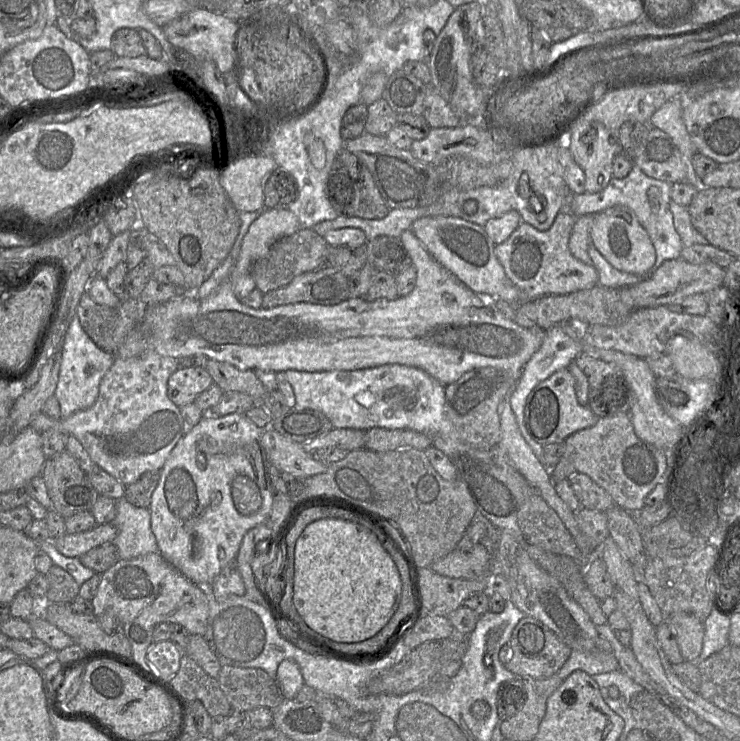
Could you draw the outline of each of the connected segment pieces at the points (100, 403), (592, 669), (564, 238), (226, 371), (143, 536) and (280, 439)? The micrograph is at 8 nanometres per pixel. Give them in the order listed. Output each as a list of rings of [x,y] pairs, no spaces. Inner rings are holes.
[[[146,350],[139,356],[130,358],[115,357],[113,365],[100,382],[97,400],[89,409],[63,419],[52,419],[40,412],[31,419],[29,426],[39,434],[51,429],[65,436],[73,436],[100,469],[128,486],[146,473],[159,472],[183,436],[180,408],[167,395],[168,379],[178,368],[177,359],[160,355],[154,350]]]
[[[573,649],[557,674],[564,680],[576,670],[582,670],[593,676],[595,674],[607,673],[617,669],[619,669],[619,664],[612,652],[584,652]]]
[[[561,211],[546,231],[539,231],[522,222],[507,240],[495,245],[495,255],[505,274],[531,299],[564,295],[598,284],[599,275],[596,268],[574,257],[569,249],[569,239],[576,220],[577,217],[570,211]]]
[[[208,359],[206,370],[224,392],[235,391],[261,402],[266,389],[253,370],[240,370],[225,362]]]
[[[124,497],[116,500],[116,517],[112,520],[117,536],[112,544],[117,548],[119,559],[129,560],[157,553],[158,545],[151,530],[150,512],[130,504]]]
[[[271,427],[262,430],[261,445],[268,463],[295,477],[308,478],[327,469],[328,465],[316,460],[300,443],[288,440]]]

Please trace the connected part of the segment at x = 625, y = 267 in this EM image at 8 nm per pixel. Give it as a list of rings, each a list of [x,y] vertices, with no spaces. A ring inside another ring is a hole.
[[[614,206],[595,214],[590,239],[600,254],[620,271],[647,275],[656,261],[656,251],[647,231],[635,213],[624,206]]]

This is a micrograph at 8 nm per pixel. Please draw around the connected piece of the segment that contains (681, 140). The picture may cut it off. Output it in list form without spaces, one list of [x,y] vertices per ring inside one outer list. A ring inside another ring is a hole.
[[[682,95],[679,98],[673,98],[666,102],[661,108],[659,108],[650,118],[649,125],[655,128],[662,130],[663,132],[667,133],[674,143],[679,148],[682,156],[683,161],[687,167],[687,175],[686,175],[686,182],[690,183],[691,185],[697,187],[698,189],[701,188],[701,179],[697,176],[693,165],[692,165],[692,157],[697,152],[696,147],[694,146],[691,138],[687,132],[686,126],[682,119],[682,109],[683,109],[683,100]]]

